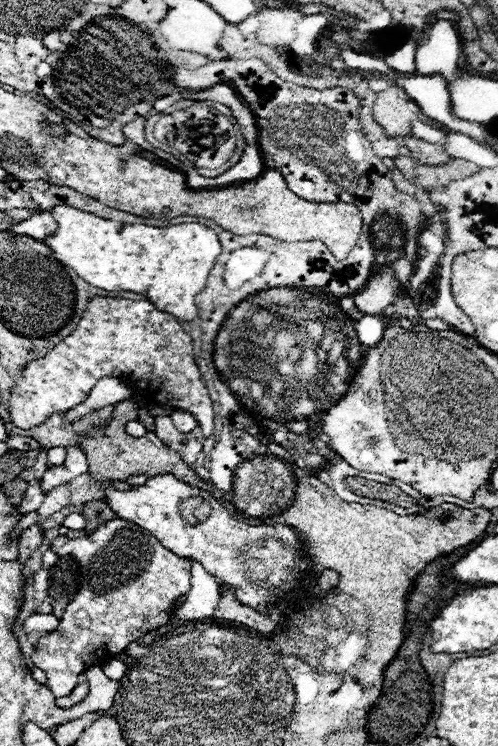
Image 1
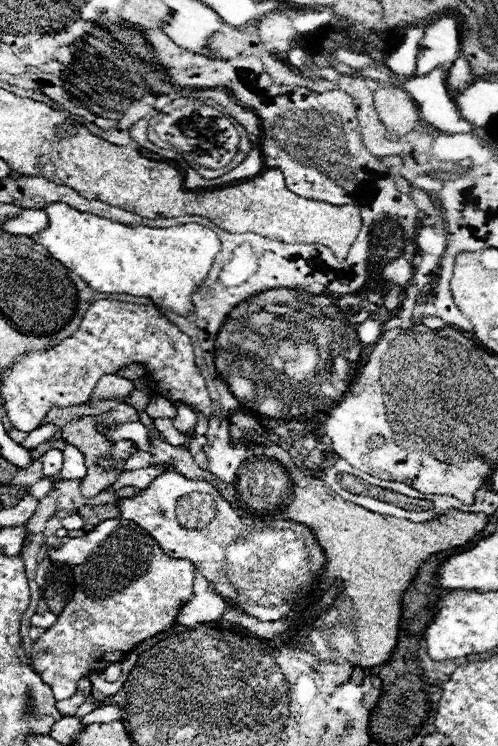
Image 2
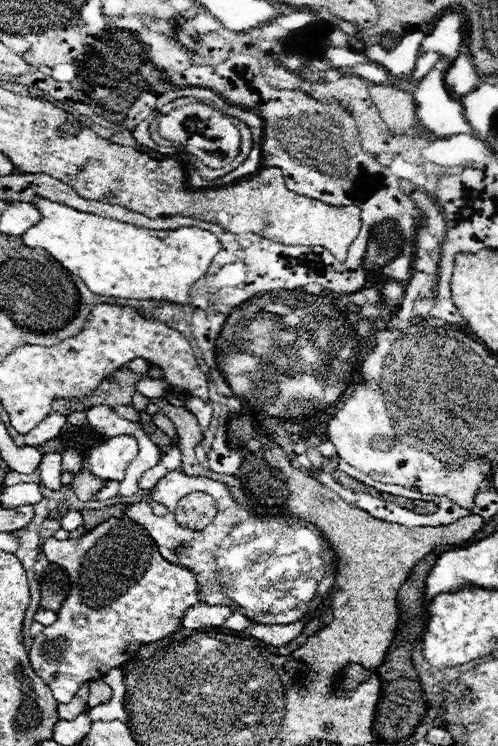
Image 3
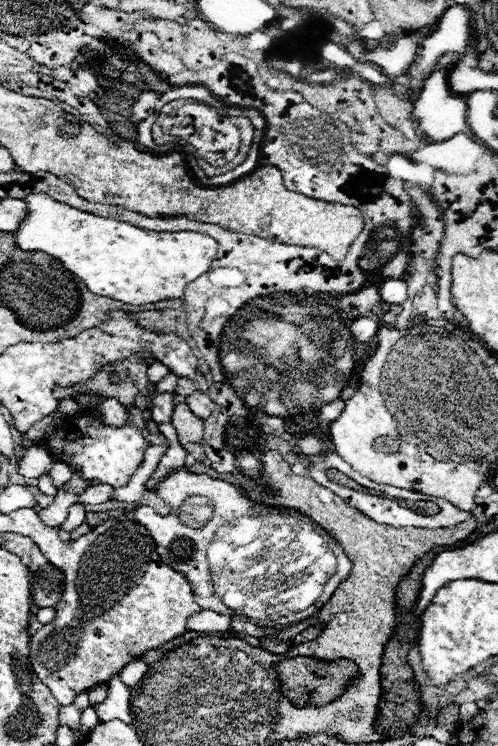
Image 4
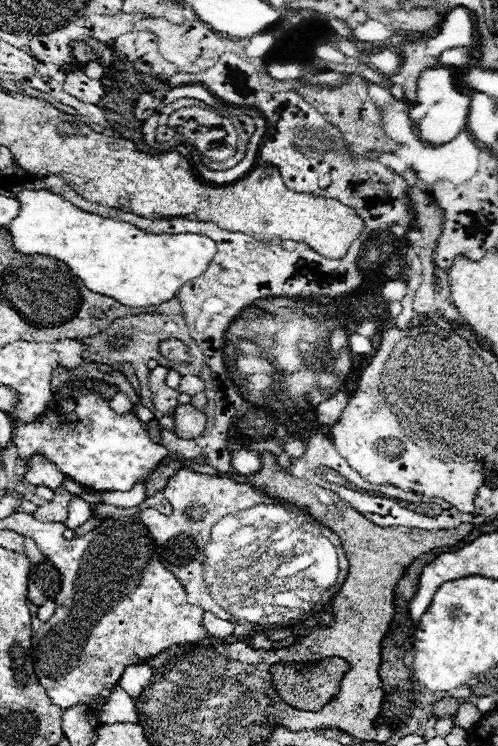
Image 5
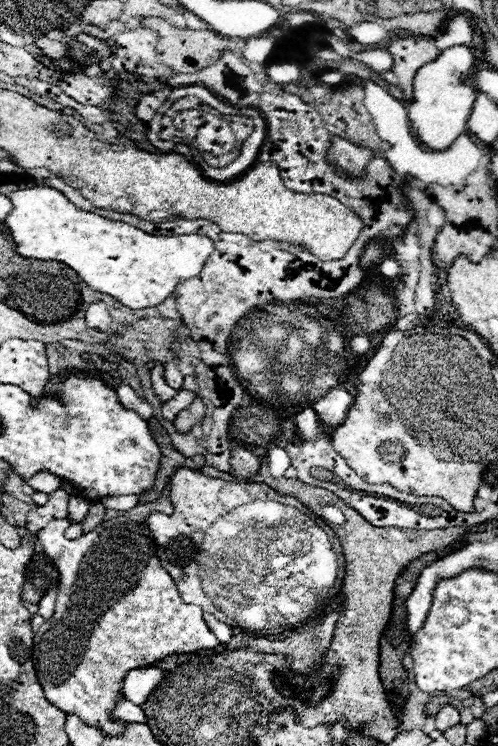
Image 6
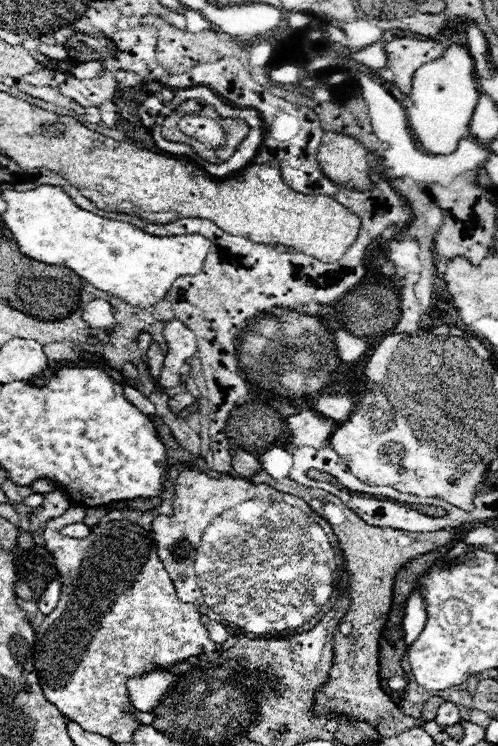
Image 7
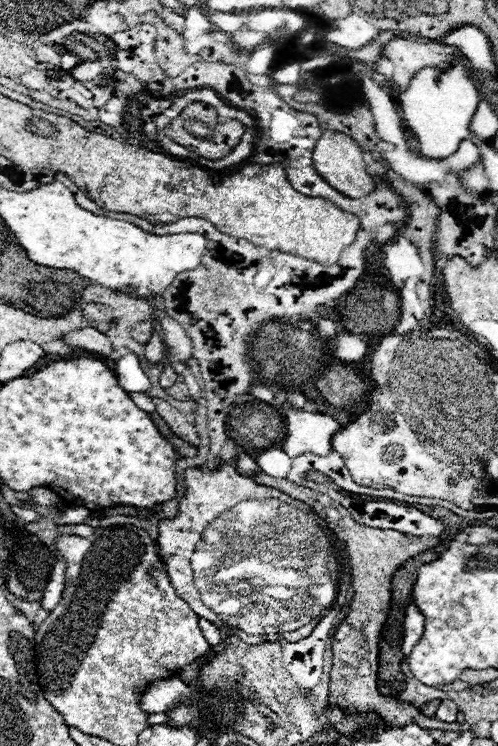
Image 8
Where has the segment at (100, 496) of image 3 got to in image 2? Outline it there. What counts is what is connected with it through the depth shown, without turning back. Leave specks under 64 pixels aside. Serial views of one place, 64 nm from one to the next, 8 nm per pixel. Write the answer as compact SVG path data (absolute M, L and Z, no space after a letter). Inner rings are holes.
M150 466L150 468L146 468L146 470L136 470L136 472L122 472L122 476L110 486L112 490L120 490L122 486L134 486L134 488L140 488L140 490L144 490L144 488L148 488L150 486L150 482L156 478L156 476L160 476L160 474L164 474L168 468L164 468L164 466Z

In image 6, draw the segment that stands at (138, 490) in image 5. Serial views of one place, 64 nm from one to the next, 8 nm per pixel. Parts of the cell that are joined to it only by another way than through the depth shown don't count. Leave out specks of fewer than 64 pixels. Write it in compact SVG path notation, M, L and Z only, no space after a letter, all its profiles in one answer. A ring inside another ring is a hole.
M114 496L114 498L102 500L102 506L110 510L130 510L136 504L138 504L138 496Z

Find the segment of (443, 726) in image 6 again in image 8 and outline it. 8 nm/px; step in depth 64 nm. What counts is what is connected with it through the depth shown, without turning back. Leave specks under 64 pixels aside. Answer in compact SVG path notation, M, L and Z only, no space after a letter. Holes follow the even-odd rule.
M444 700L436 710L438 720L444 720L444 722L456 722L456 714L458 714L458 706L452 700Z

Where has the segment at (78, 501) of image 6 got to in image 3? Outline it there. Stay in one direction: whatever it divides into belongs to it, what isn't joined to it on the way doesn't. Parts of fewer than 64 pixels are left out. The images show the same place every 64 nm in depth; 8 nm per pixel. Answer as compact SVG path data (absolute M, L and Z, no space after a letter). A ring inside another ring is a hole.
M70 510L70 512L62 518L62 528L64 528L66 532L70 532L70 530L76 530L78 526L82 526L82 514L80 514L78 510Z

